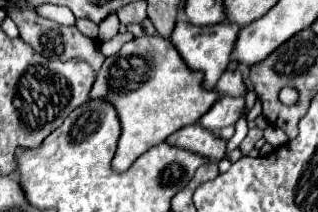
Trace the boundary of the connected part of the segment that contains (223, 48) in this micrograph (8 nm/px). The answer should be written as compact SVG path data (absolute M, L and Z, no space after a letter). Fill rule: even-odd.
M181 19L175 25L175 31L171 35L173 45L177 47L177 51L181 53L181 57L185 59L185 63L189 65L189 69L193 71L201 71L205 75L205 89L213 89L217 79L221 77L221 73L227 69L229 65L229 53L233 51L233 45L237 41L241 29L237 29L237 25L229 25L229 21L225 23L217 23L217 25L209 25L209 27L193 27L189 21Z

